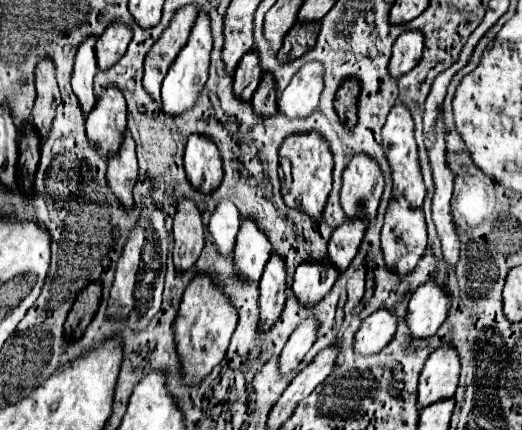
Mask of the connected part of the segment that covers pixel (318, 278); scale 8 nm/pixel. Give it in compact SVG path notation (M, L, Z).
M324 262L300 264L300 268L294 274L292 292L302 306L312 308L332 290L336 278L336 270L328 270Z

